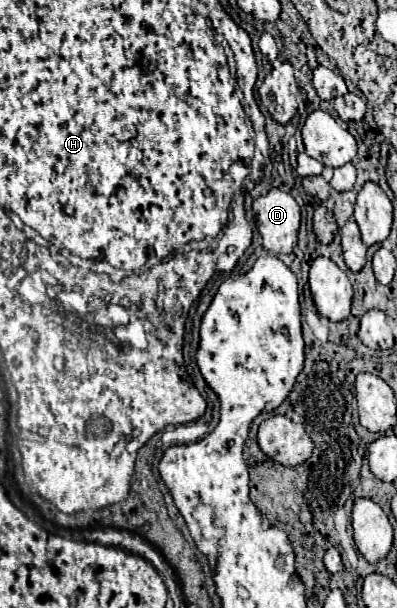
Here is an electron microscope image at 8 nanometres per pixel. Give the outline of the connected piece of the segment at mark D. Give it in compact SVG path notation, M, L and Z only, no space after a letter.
M270 189L266 195L254 199L252 209L256 209L256 227L262 233L264 247L272 253L292 253L296 247L296 235L300 225L300 207L294 197L282 189Z

